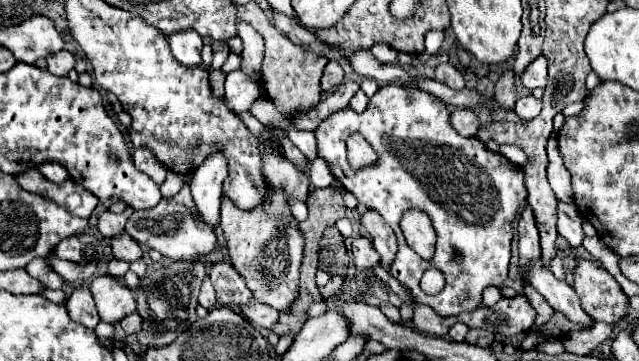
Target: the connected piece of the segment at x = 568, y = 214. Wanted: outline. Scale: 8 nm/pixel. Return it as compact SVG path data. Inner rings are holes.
M562 200L558 202L558 222L556 222L556 228L558 228L558 234L564 236L572 248L582 246L582 240L584 240L582 222L584 222L584 218L576 210L576 206L566 204Z

